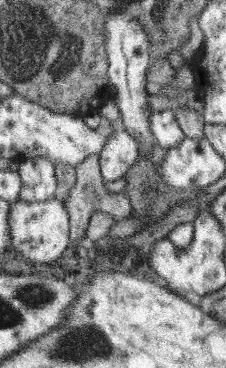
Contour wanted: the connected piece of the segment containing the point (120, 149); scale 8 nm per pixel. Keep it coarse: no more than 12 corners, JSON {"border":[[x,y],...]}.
{"border":[[118,127],[101,152],[102,174],[118,181],[139,159],[142,145]]}

